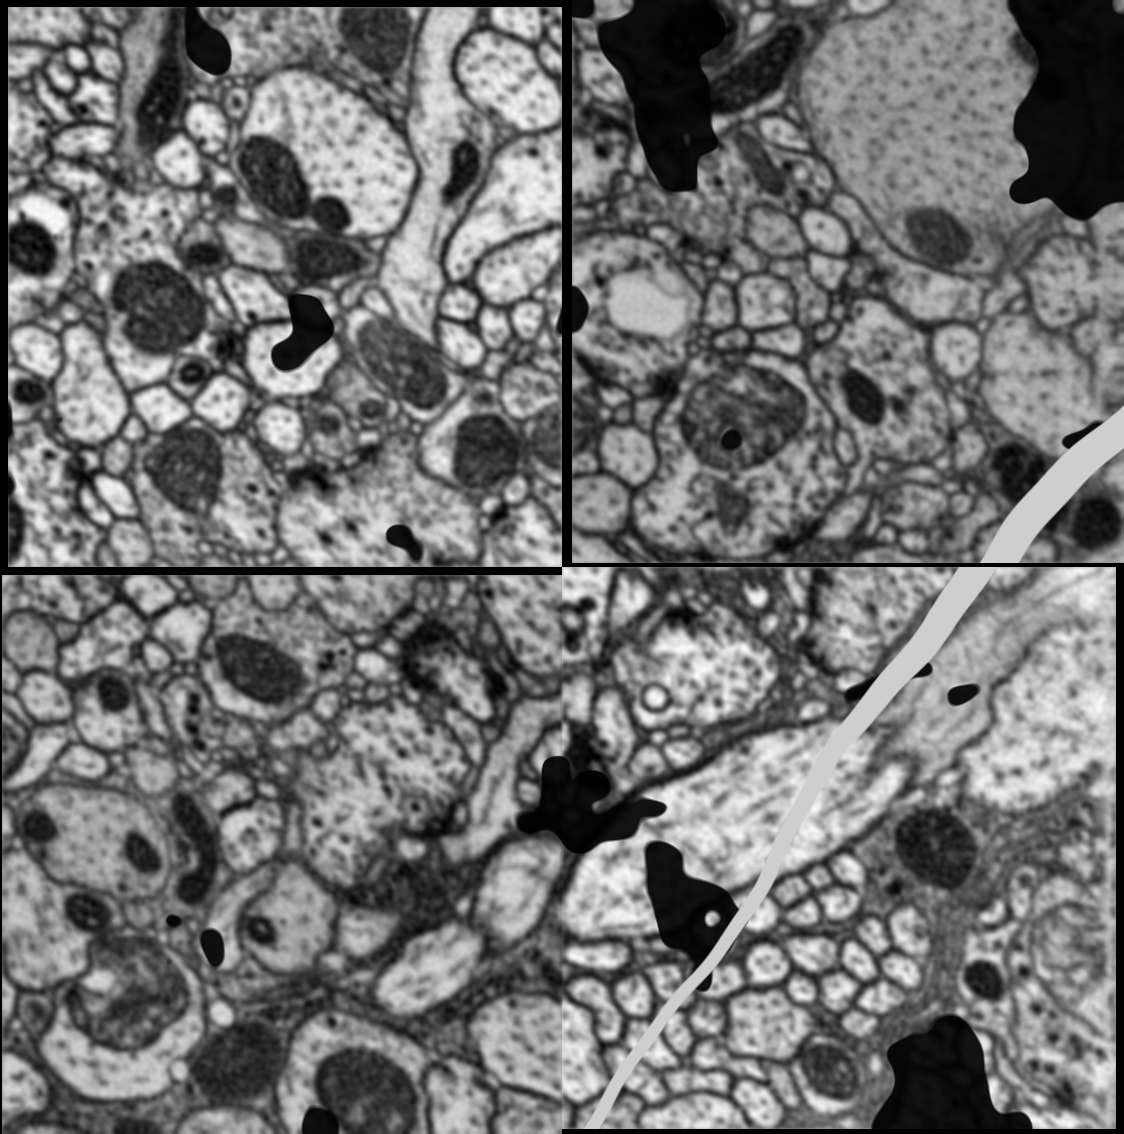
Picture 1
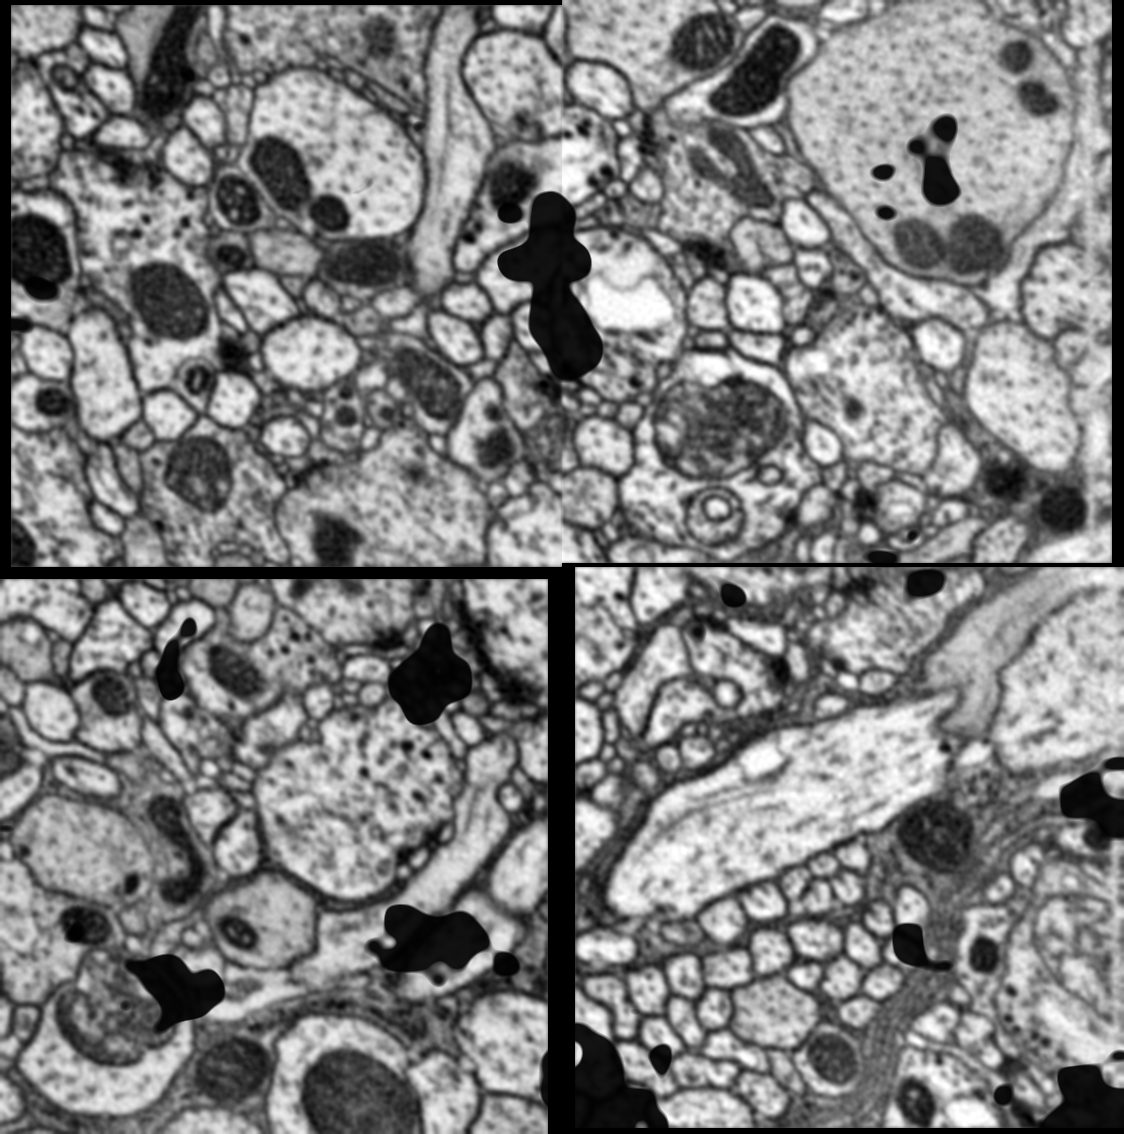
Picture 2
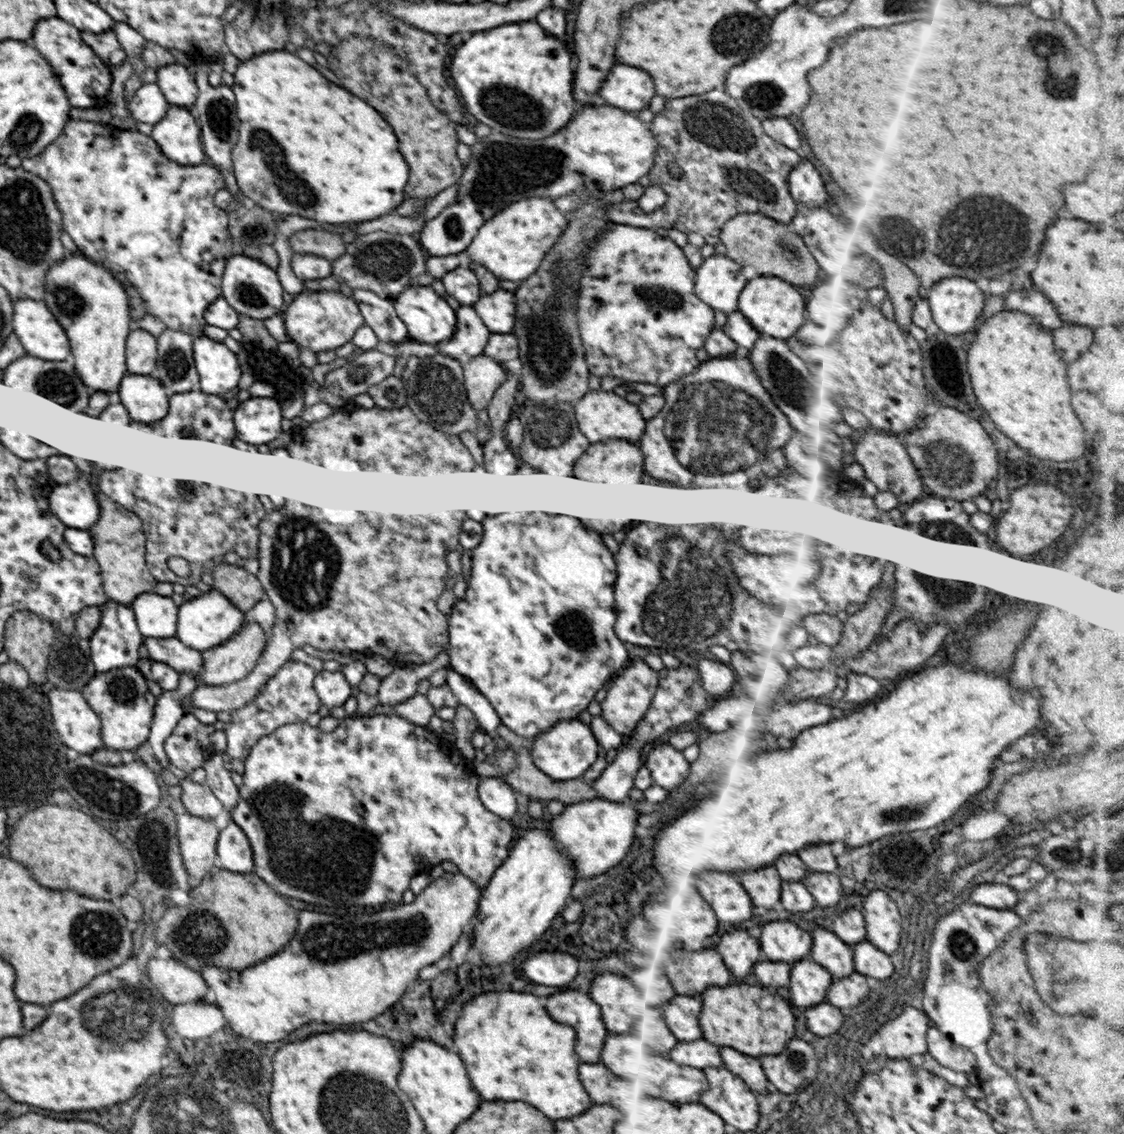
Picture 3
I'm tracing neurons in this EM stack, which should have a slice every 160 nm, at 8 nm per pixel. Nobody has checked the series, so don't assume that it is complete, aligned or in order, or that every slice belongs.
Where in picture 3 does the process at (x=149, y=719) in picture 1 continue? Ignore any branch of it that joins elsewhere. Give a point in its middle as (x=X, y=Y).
(x=198, y=799)

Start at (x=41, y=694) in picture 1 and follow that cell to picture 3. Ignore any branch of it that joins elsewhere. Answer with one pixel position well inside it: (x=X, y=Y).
(x=79, y=727)

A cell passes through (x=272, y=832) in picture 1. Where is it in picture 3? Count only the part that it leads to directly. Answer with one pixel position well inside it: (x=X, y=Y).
(x=235, y=853)

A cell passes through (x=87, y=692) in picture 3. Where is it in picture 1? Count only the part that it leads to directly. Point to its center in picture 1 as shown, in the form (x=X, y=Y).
(x=109, y=716)

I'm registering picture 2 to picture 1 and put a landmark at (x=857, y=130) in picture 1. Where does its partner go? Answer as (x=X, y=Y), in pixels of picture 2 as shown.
(x=844, y=137)

